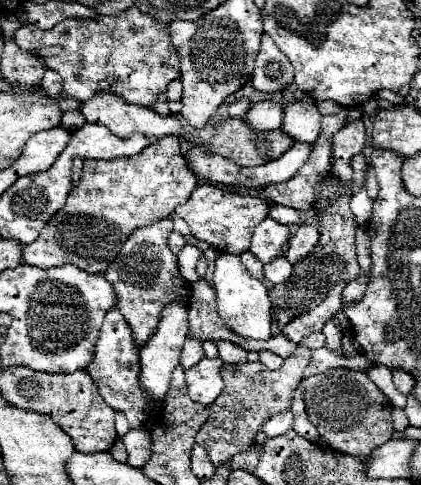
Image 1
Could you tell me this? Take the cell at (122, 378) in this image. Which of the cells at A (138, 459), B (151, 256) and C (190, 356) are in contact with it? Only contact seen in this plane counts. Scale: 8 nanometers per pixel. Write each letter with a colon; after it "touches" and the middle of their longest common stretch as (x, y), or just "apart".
A: touches (137, 427)
B: touches (129, 326)
C: apart

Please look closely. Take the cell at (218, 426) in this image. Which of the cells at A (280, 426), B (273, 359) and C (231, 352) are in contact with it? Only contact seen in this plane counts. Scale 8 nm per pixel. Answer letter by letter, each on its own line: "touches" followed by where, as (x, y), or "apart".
A: touches (275, 413)
B: touches (269, 368)
C: touches (234, 363)

